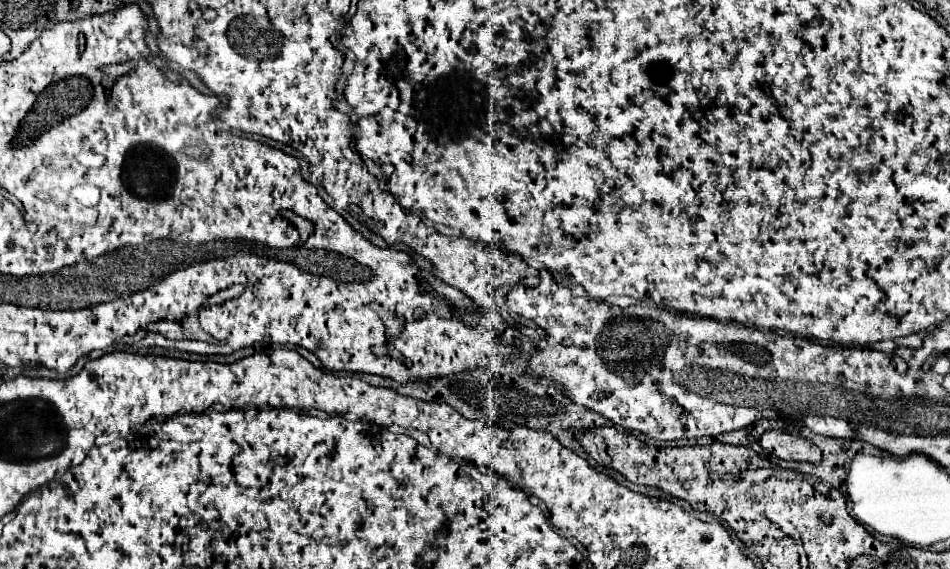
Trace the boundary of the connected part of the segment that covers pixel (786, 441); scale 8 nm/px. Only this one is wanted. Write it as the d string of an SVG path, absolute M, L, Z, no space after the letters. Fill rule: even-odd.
M766 431L760 437L760 445L774 457L790 459L790 461L806 461L806 463L820 463L822 451L800 435L790 435L784 431Z

